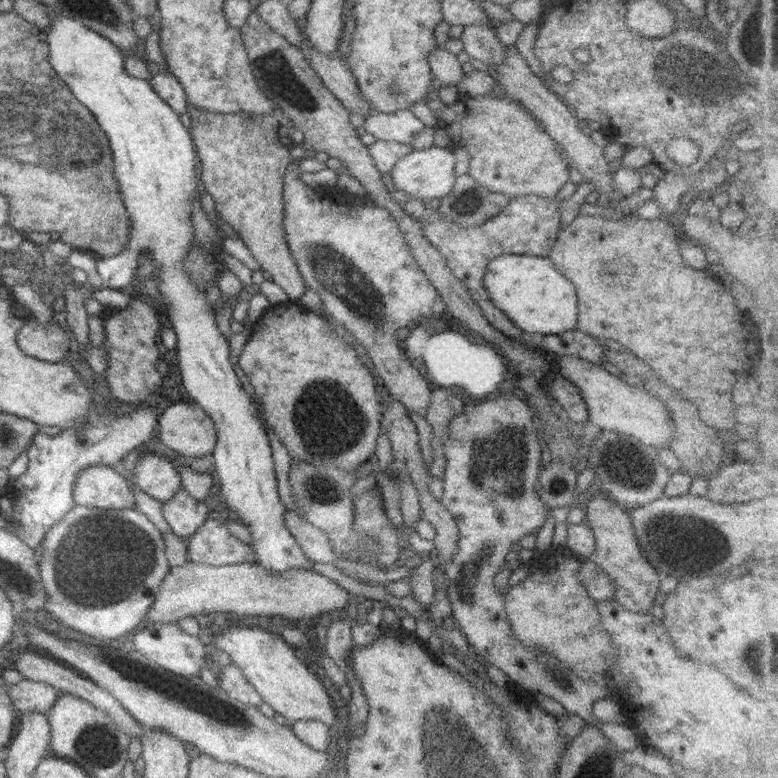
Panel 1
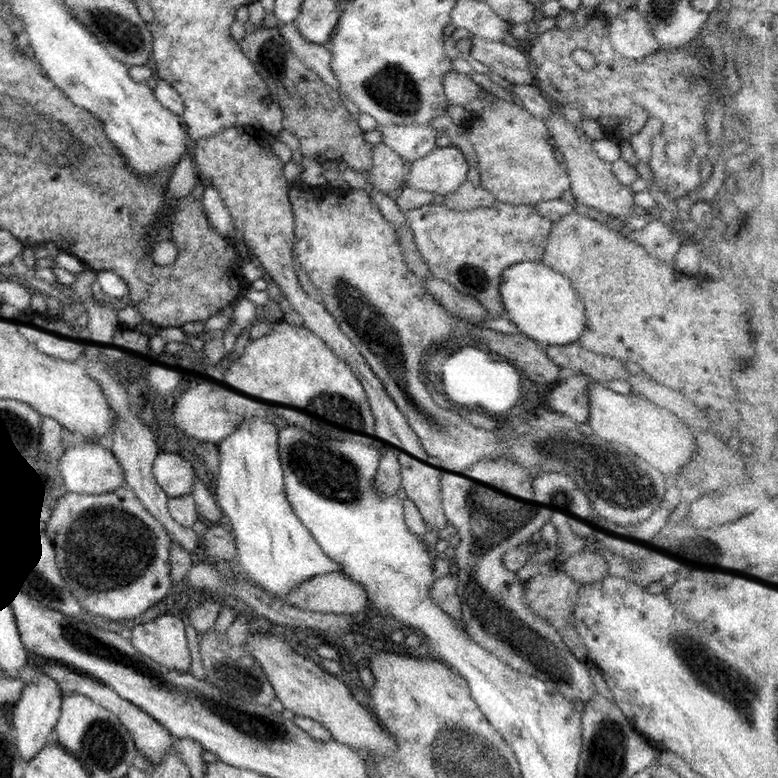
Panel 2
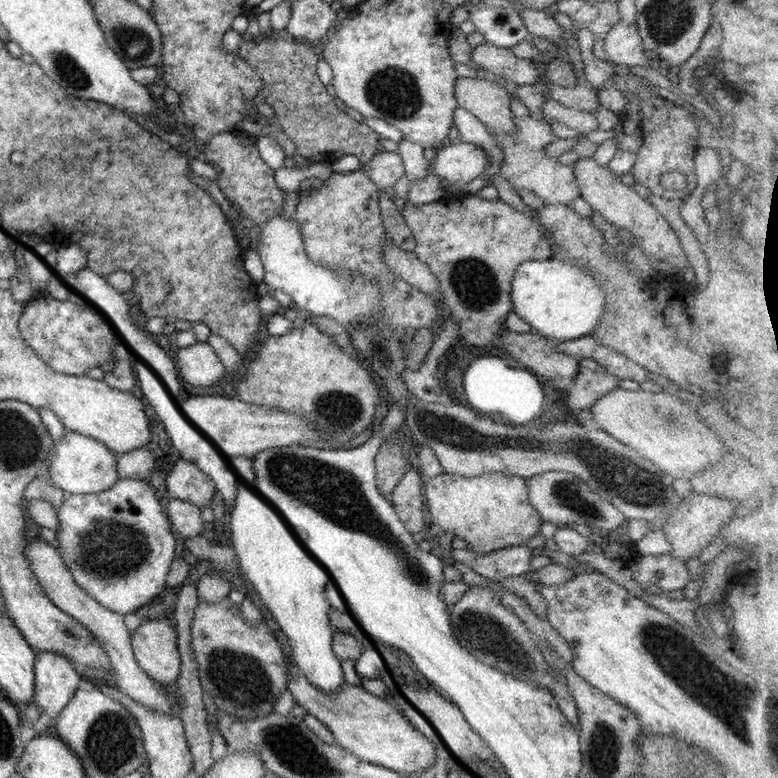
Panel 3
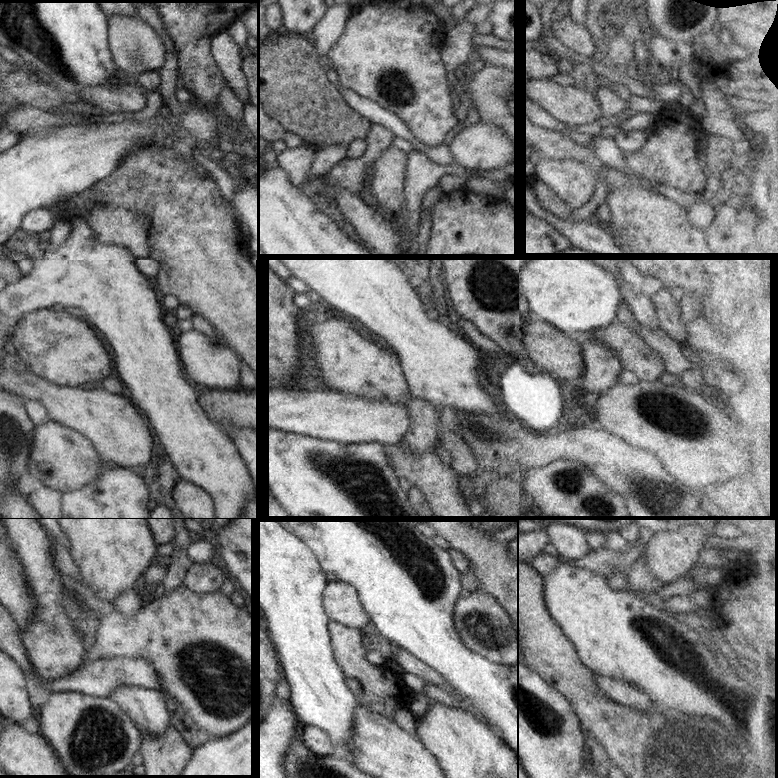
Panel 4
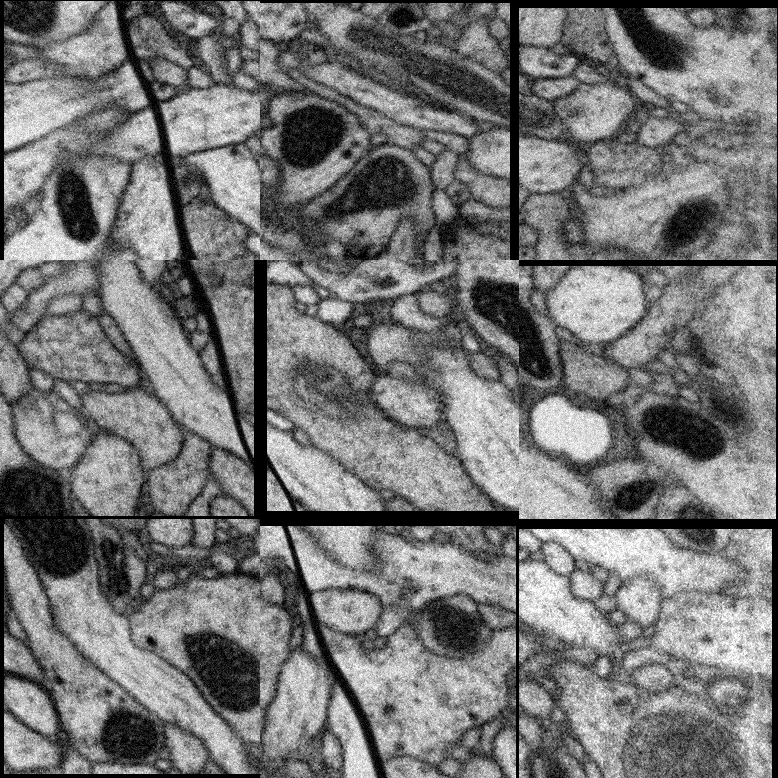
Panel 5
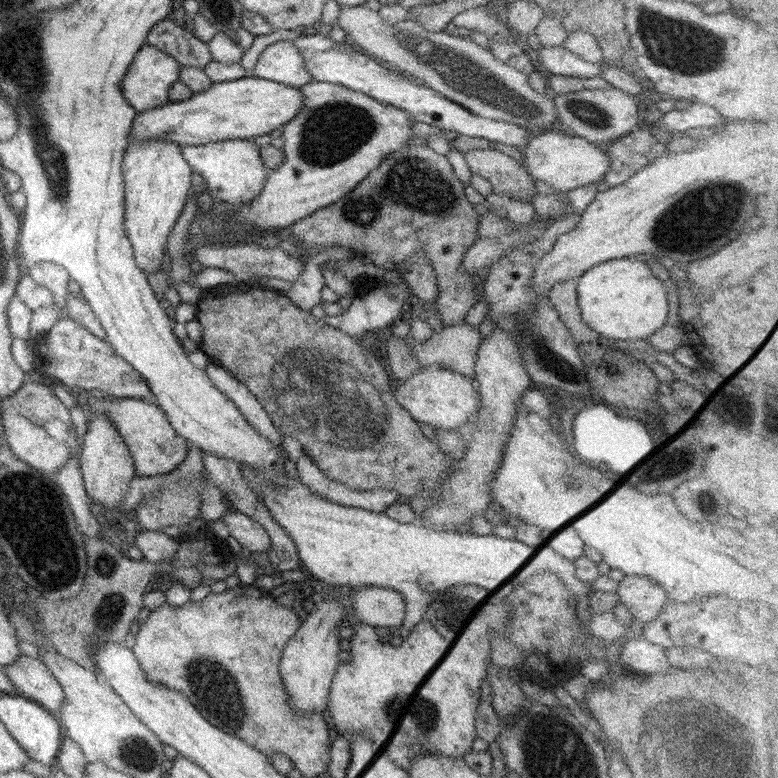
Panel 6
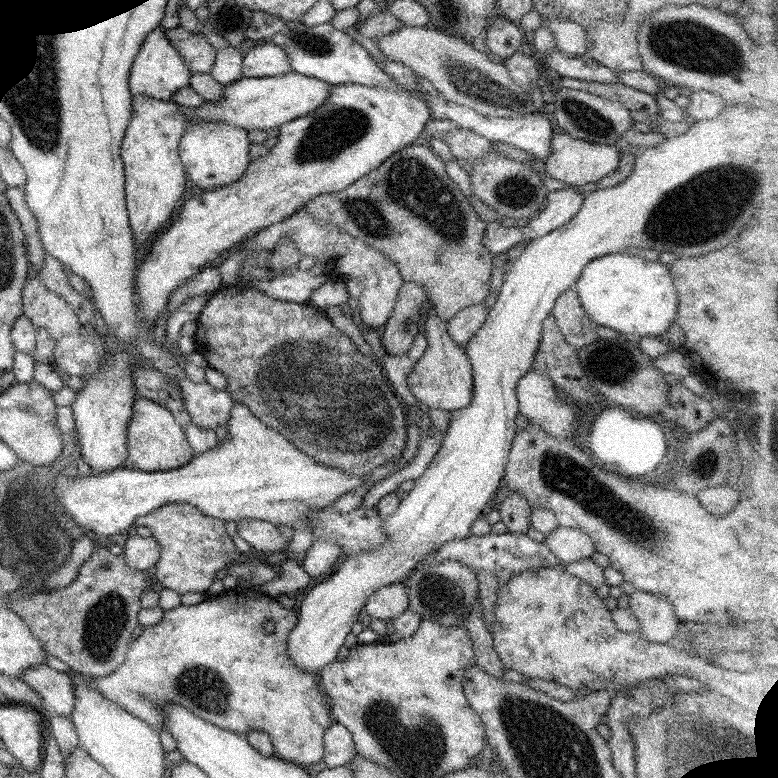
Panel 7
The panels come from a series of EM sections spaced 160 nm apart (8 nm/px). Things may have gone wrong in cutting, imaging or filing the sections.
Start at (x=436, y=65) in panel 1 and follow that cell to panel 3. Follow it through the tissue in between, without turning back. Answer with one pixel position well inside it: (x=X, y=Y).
(x=489, y=104)

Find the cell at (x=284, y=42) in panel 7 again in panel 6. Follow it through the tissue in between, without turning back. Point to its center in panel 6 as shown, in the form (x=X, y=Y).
(x=326, y=62)

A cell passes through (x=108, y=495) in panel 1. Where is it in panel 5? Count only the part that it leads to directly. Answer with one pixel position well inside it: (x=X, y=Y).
(x=34, y=416)

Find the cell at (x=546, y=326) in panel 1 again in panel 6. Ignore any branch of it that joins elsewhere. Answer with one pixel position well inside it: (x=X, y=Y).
(x=620, y=300)

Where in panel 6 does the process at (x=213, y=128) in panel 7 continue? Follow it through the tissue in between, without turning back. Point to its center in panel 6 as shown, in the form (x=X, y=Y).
(x=233, y=169)

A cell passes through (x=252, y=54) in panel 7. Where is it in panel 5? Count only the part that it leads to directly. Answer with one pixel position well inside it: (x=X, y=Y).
(x=264, y=67)

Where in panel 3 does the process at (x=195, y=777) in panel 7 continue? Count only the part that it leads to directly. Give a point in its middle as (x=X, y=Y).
(x=108, y=628)

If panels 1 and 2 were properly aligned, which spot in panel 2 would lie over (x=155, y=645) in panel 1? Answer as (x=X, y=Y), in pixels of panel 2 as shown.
(x=157, y=639)

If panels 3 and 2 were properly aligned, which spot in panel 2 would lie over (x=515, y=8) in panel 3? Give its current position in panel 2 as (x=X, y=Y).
(x=516, y=9)

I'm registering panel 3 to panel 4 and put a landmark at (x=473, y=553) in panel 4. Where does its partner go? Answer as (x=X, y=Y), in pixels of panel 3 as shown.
(x=468, y=556)

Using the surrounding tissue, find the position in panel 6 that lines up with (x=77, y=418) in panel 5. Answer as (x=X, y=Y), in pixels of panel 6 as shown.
(x=74, y=426)

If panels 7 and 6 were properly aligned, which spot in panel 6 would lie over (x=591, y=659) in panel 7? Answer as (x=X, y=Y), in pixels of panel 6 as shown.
(x=584, y=653)

